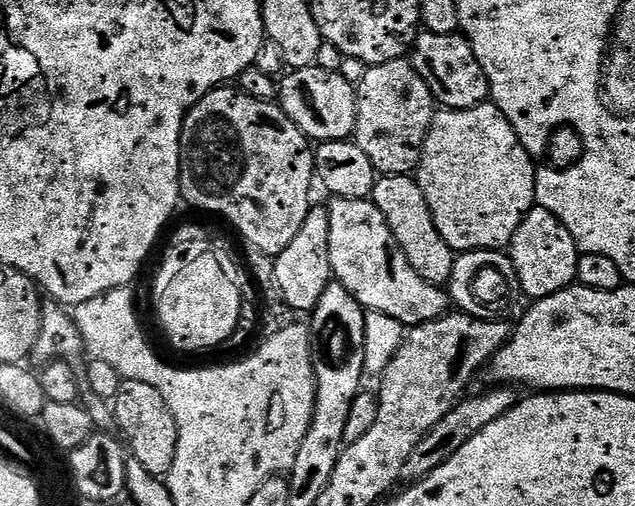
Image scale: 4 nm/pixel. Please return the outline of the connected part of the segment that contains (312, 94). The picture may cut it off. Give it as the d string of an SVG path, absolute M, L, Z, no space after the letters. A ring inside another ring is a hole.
M315 65L293 70L283 80L279 80L280 107L298 125L303 135L312 141L330 139L351 140L356 130L358 105L356 104L356 87L347 79L347 74L327 71Z

